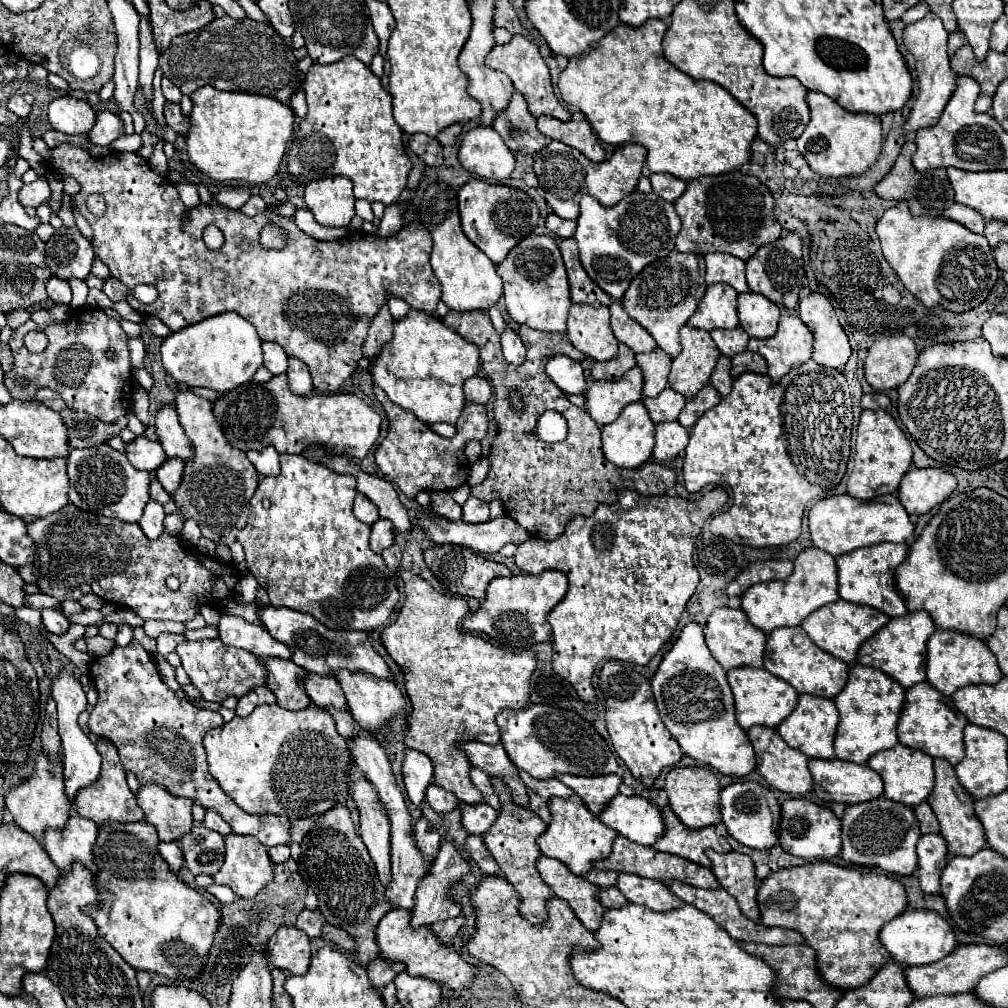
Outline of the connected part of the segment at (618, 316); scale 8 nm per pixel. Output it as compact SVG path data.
M614 300L610 304L610 314L612 314L610 322L612 322L614 336L618 338L618 342L626 344L634 354L656 348L654 338L624 312L624 308L622 308L622 304L618 304L618 300Z

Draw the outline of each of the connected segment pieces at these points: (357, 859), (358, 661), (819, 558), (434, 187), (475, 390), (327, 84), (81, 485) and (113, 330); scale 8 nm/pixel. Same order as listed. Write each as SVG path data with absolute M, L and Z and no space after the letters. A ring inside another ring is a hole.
M344 804L334 806L326 814L316 818L316 826L306 834L300 844L298 872L304 882L318 896L318 908L324 914L326 922L346 930L356 942L356 960L360 966L368 966L374 958L378 958L378 944L374 928L380 918L392 908L384 896L386 888L378 880L374 870L374 862L350 820L350 812Z
M260 604L258 618L268 628L272 638L276 638L278 642L284 642L286 646L292 648L290 660L294 664L298 664L300 668L304 668L306 672L314 672L314 674L324 676L324 674L332 674L340 668L346 668L350 672L368 672L368 674L374 674L378 678L392 678L386 662L376 654L366 632L330 630L310 614L296 612L296 610L290 610L286 606L284 608L272 606L272 604L268 604L268 606Z
M808 548L794 560L794 572L790 578L750 586L744 592L742 610L746 612L750 624L754 624L764 634L770 634L772 630L776 630L780 626L800 626L800 622L808 614L812 614L820 606L836 602L838 598L840 596L838 596L838 588L836 588L834 556L830 556L818 548Z
M430 184L422 196L420 218L422 226L426 226L426 230L432 234L434 240L430 264L442 284L444 304L456 312L474 312L474 310L488 312L502 296L502 280L496 274L496 266L490 262L490 258L486 258L486 254L482 254L466 238L466 234L462 234L456 190L452 190L446 184Z
M474 376L470 380L466 380L464 384L464 394L466 394L466 400L468 402L476 402L476 404L486 404L490 394L492 394L492 388L488 384L486 378L482 376Z
M354 56L334 64L312 64L304 92L308 114L300 120L286 152L288 172L298 184L328 176L346 176L353 182L356 198L392 204L406 188L410 158L402 148L402 130L392 118L392 96L380 86L372 70Z
M108 444L92 448L70 450L68 458L68 478L70 478L70 502L86 512L100 512L104 516L114 516L122 522L138 522L142 518L144 506L148 504L150 474L136 470L126 454L116 452Z
M82 306L72 312L72 318L66 322L56 322L44 328L48 336L48 346L42 354L32 354L24 346L24 336L36 330L36 322L28 320L20 328L14 330L8 346L14 356L14 366L4 374L4 386L12 394L12 398L30 401L38 388L50 388L58 392L64 402L78 410L96 416L98 420L110 424L124 416L130 408L132 400L132 364L126 346L126 332L120 328L120 322L106 316L100 308ZM106 350L114 350L114 360L106 356ZM24 376L28 380L26 388L14 386L14 378Z

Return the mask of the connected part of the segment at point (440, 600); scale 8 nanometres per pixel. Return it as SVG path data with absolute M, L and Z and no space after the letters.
M402 570L400 578L404 580L406 600L398 612L394 624L386 626L380 634L384 648L388 650L390 658L402 668L406 694L412 702L412 710L406 716L408 730L404 734L404 744L426 754L434 764L434 784L442 786L444 790L452 792L464 804L478 804L482 802L480 790L470 782L470 762L466 754L458 748L460 740L478 738L488 744L498 744L500 734L496 726L496 714L504 708L520 710L528 706L530 696L530 674L536 668L536 656L532 652L504 652L490 642L482 640L480 636L472 636L462 630L462 620L468 614L468 604L462 598L452 598L438 594L424 578Z

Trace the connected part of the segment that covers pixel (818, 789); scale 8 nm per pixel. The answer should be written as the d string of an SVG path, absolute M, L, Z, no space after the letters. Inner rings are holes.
M810 760L814 792L824 802L860 804L876 800L882 794L882 778L866 764L834 760Z

